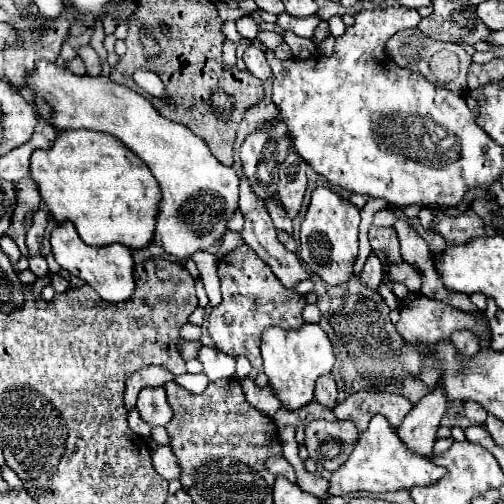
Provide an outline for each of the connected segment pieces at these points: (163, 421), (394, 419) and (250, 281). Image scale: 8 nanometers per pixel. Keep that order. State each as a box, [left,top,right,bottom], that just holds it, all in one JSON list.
[[137,387,173,427],[333,391,413,431],[207,245,307,369]]

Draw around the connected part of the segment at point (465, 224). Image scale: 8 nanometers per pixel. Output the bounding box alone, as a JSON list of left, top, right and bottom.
[433,209,487,245]

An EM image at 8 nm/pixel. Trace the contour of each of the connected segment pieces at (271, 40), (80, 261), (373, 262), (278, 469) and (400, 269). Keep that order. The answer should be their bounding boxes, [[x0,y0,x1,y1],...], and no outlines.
[[257,31,283,51],[51,221,135,301],[359,253,383,289],[265,457,297,483],[385,261,423,293]]

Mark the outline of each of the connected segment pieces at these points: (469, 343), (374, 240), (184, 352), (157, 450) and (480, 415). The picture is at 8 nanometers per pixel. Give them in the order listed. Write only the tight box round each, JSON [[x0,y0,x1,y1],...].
[[451,329,481,361],[369,227,401,263],[177,339,201,361],[149,441,181,481],[463,401,487,425]]

